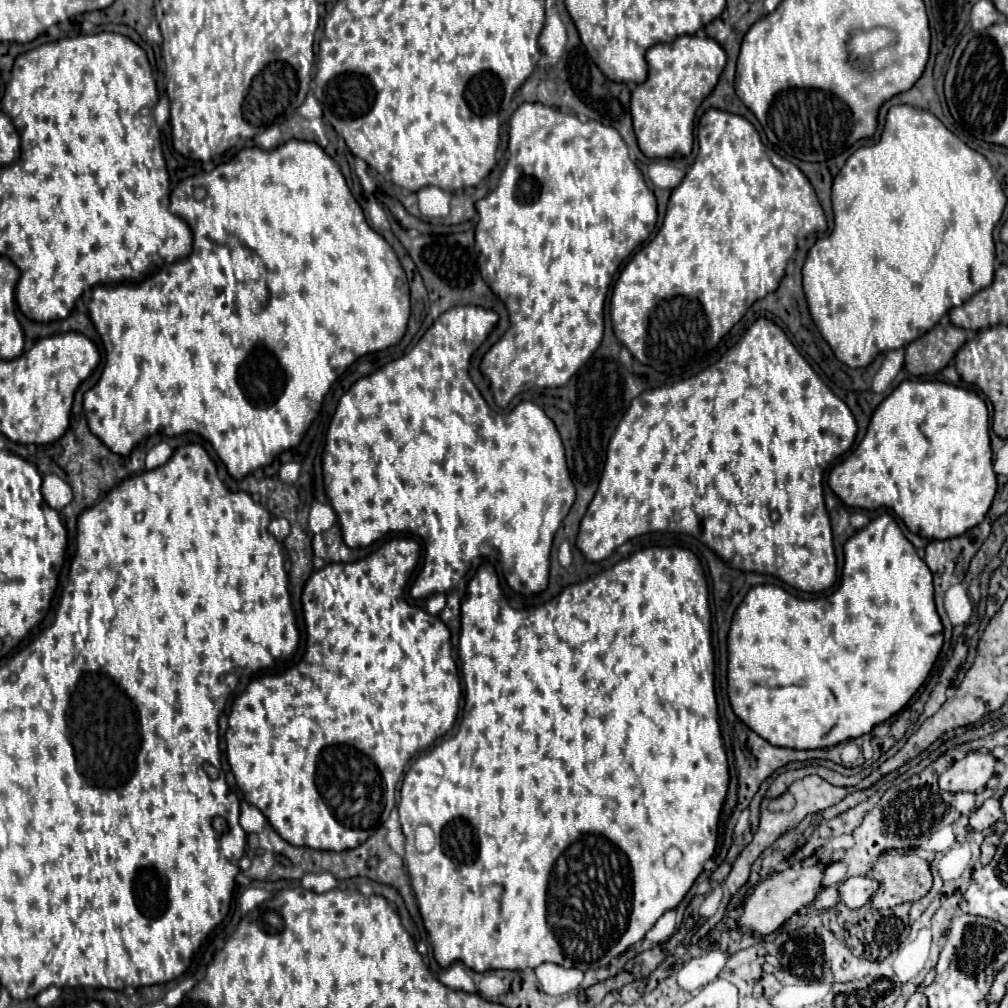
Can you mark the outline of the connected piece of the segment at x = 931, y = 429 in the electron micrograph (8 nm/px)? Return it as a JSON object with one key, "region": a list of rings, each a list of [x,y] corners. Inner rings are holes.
{"region":[[[902,381],[876,407],[860,445],[830,471],[828,485],[848,507],[892,509],[912,533],[926,539],[962,535],[984,519],[996,493],[984,399],[976,391],[942,381]]]}

